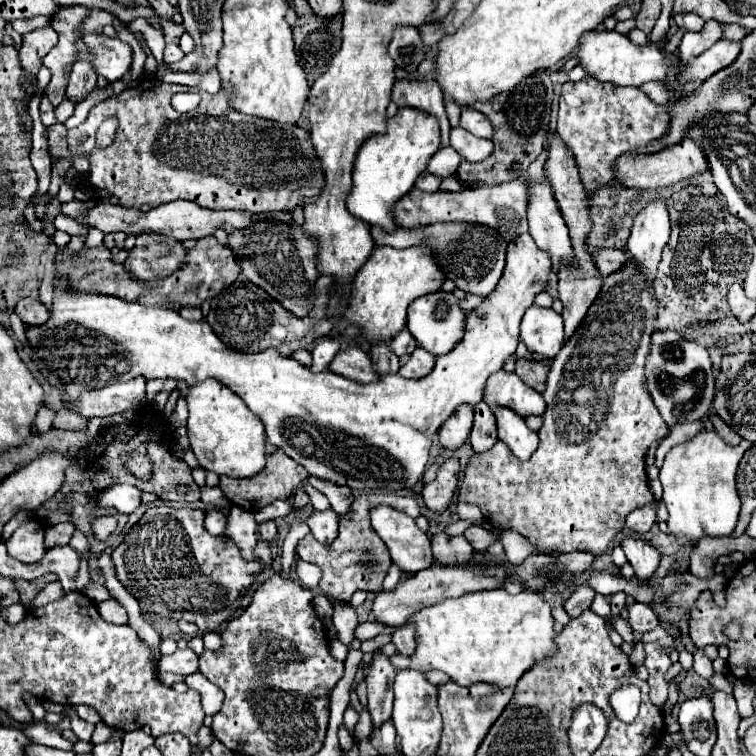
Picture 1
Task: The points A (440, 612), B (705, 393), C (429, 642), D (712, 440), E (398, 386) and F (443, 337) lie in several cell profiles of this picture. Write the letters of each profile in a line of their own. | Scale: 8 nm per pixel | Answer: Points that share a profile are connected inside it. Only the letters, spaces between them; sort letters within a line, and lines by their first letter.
A C
B
D
E
F

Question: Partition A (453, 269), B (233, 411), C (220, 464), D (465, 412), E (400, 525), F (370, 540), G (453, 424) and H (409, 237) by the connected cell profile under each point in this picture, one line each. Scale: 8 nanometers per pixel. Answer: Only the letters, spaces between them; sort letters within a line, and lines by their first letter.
A H
B C
D G
E
F

